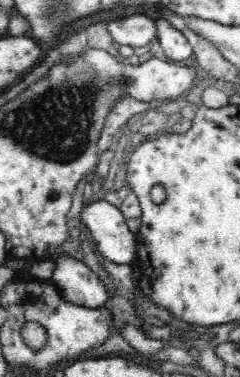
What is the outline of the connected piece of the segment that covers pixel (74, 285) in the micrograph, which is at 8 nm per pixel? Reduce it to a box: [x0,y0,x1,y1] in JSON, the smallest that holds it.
[48,254,110,308]

